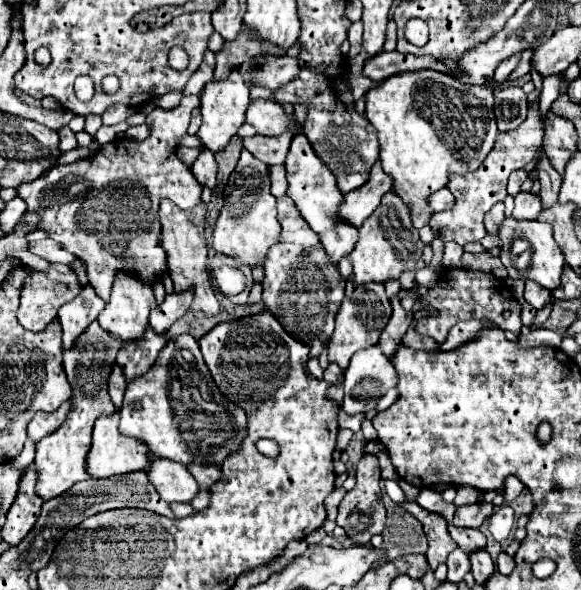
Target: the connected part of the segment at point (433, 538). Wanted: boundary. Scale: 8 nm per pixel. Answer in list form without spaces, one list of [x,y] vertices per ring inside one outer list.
[[[411,502],[407,506],[403,506],[405,510],[409,510],[415,518],[419,518],[419,522],[423,524],[423,530],[427,534],[429,540],[429,550],[427,550],[427,562],[431,566],[431,570],[435,570],[441,562],[447,560],[449,552],[457,548],[455,540],[449,536],[447,530],[447,520],[441,518],[439,514],[431,514],[427,510],[423,510],[419,504]]]

